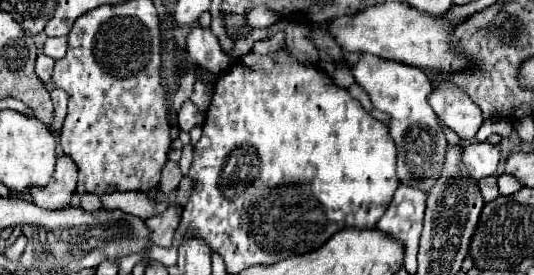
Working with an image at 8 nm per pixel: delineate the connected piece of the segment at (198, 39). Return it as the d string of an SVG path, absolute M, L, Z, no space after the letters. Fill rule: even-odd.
M193 26L187 34L187 48L197 66L213 74L223 74L229 68L229 56L221 50L217 36L211 32L211 28Z

